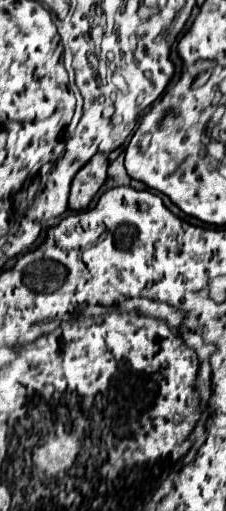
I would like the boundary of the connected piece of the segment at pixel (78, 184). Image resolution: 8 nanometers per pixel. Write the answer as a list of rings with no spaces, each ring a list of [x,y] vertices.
[[[94,154],[86,166],[78,170],[78,174],[72,180],[68,206],[70,210],[84,210],[88,208],[94,194],[100,190],[100,186],[106,180],[108,170],[108,156],[106,154]]]

